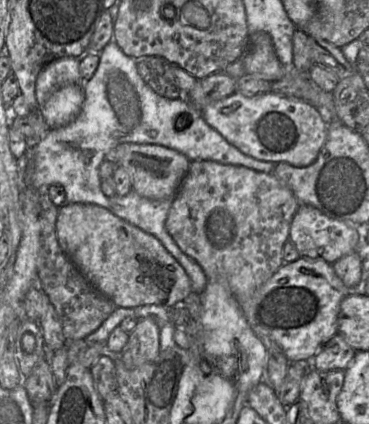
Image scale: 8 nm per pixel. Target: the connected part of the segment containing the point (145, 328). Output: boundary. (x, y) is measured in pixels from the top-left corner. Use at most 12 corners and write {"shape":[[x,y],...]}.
{"shape":[[151,318],[138,320],[122,361],[134,369],[160,352],[160,330]]}

